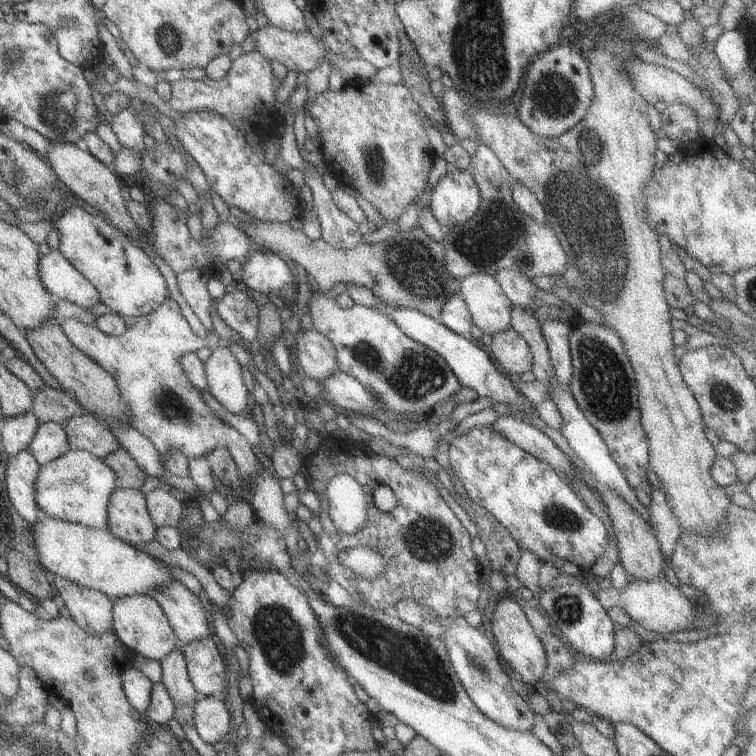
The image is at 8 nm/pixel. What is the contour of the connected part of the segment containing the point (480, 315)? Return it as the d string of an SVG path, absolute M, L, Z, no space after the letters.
M476 272L460 278L458 284L473 324L483 333L493 336L511 326L513 306L493 276Z

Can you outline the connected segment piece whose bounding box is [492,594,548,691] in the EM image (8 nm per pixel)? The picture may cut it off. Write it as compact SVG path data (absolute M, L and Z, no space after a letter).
M504 595L492 616L492 632L500 658L506 661L514 672L520 674L525 687L533 691L538 688L541 679L546 675L548 666L545 648L534 628L528 623L524 609L523 603L515 596Z

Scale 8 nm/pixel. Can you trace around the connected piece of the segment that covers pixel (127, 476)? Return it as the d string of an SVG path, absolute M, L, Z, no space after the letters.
M124 448L108 454L103 462L114 472L117 489L139 490L147 480L146 472Z

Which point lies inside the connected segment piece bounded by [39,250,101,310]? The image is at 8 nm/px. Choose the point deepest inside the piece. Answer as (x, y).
(63, 281)

